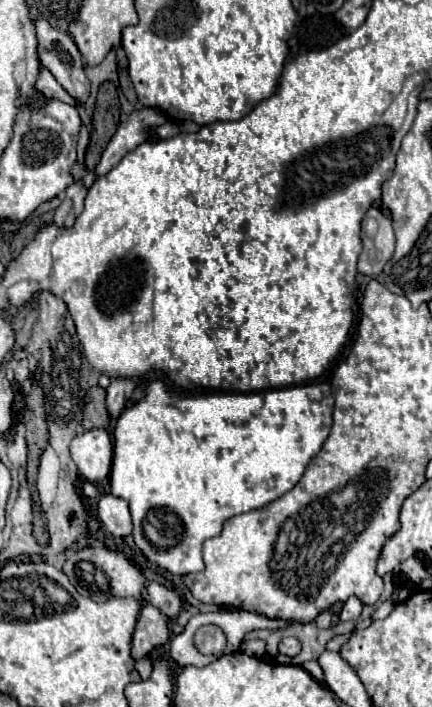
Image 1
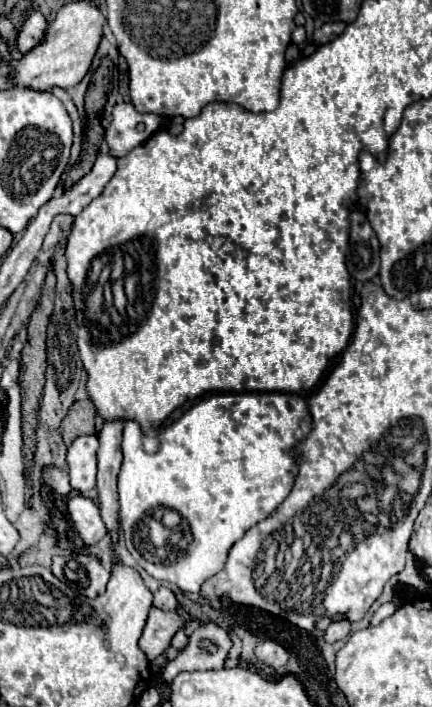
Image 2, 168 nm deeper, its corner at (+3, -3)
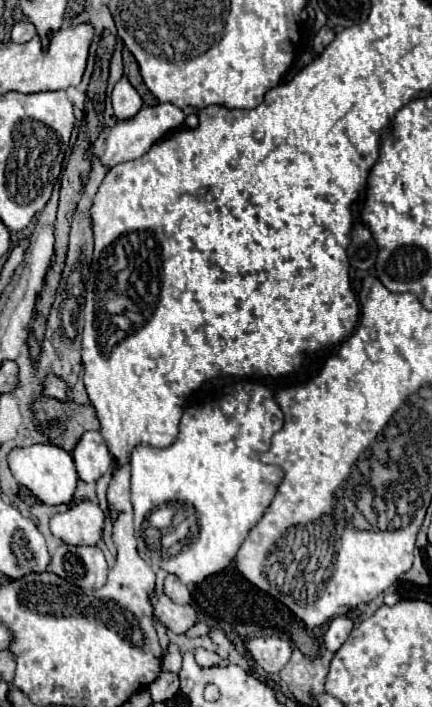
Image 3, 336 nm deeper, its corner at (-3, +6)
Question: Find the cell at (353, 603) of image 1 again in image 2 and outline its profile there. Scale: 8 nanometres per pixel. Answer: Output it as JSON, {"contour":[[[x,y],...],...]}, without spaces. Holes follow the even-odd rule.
{"contour":[[[340,619],[340,621],[332,621],[330,627],[326,629],[324,639],[328,643],[336,643],[340,639],[346,639],[350,635],[350,621],[348,619]]]}

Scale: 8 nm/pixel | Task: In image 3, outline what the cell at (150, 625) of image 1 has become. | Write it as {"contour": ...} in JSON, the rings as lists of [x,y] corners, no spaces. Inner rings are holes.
{"contour":[[[166,594],[158,596],[158,606],[154,608],[154,612],[158,614],[160,622],[176,634],[184,634],[196,622],[196,614],[192,606],[174,604]]]}

